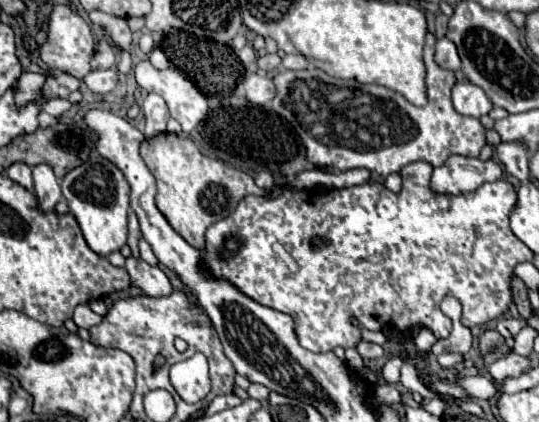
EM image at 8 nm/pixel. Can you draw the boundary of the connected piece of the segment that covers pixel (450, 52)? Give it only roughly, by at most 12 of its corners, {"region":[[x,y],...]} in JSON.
{"region":[[437,40],[435,60],[441,68],[461,70],[457,46]]}

